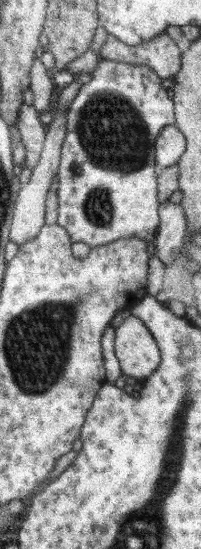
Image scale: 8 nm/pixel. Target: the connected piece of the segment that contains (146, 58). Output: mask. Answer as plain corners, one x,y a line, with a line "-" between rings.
164,32
136,46
124,44
109,34
100,46
99,58
126,64
143,64
161,79
172,78
180,68
181,52

